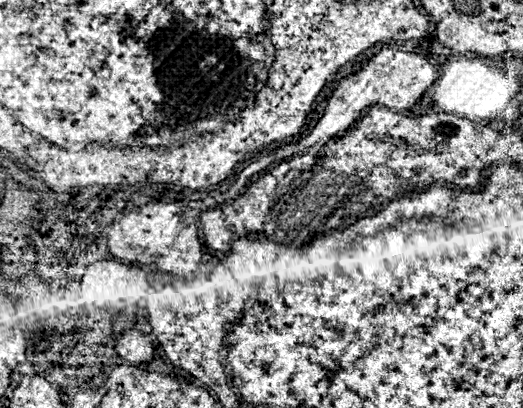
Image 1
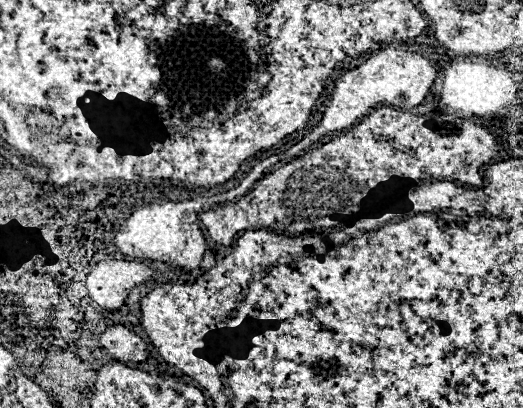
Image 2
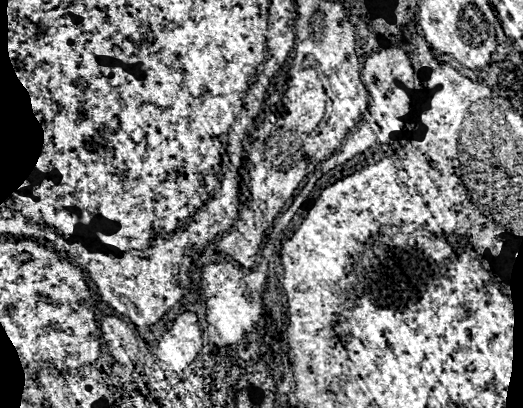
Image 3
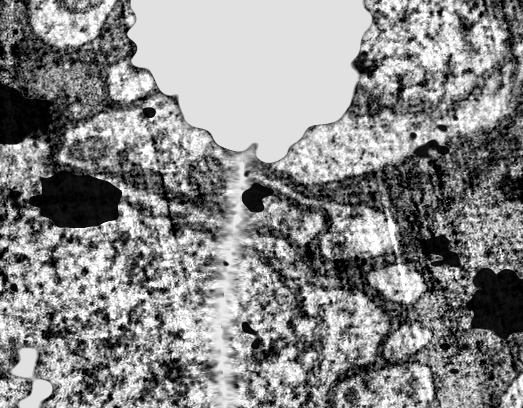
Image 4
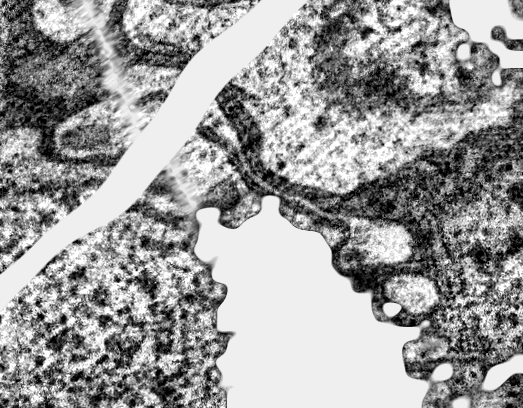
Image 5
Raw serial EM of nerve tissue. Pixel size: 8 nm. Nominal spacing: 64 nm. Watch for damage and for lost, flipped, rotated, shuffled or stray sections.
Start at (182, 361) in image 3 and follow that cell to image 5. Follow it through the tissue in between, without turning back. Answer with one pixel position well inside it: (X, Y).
(413, 294)

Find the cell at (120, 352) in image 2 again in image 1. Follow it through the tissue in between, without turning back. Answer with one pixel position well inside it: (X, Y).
(133, 346)

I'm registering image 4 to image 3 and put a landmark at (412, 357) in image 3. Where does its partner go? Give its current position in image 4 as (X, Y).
(406, 51)

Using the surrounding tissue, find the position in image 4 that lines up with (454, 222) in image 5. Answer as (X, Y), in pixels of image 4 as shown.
(441, 213)

